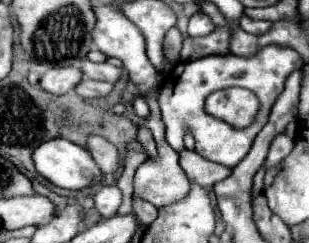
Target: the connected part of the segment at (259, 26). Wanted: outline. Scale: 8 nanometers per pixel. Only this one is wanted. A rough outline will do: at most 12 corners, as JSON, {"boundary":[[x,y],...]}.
{"boundary":[[242,16],[246,32],[260,36],[272,24],[264,20],[250,20]]}

